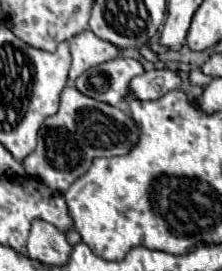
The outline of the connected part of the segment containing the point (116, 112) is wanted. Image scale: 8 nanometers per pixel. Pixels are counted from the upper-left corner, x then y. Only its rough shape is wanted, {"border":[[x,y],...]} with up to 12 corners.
{"border":[[60,95],[26,173],[66,191],[96,157],[138,141],[130,115],[82,95]]}

